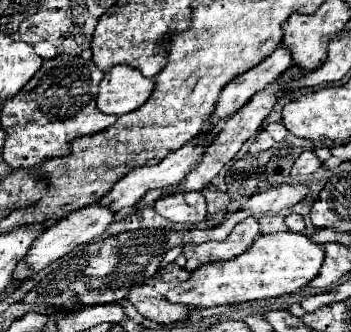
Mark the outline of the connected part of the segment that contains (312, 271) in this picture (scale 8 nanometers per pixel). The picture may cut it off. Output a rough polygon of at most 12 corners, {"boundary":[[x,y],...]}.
{"boundary":[[295,232],[259,236],[229,262],[169,288],[189,308],[291,294],[323,248]]}

